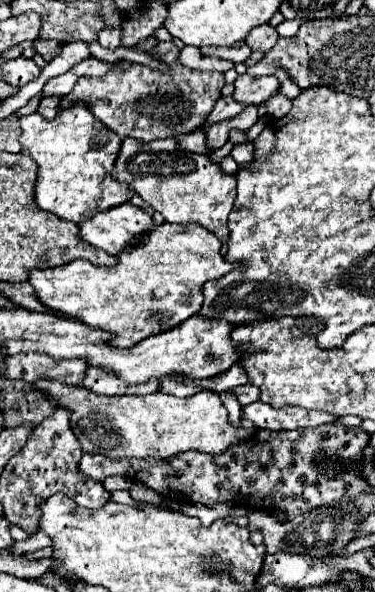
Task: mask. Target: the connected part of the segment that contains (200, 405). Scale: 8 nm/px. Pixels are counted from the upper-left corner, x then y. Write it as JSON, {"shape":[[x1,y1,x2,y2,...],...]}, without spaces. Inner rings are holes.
{"shape":[[41,379,35,389,49,395,55,403,71,411,71,429,75,431,83,451,117,457,157,457,169,459,185,451,199,451,219,455,229,447,247,441,257,433,257,429,233,427,229,423,229,413,221,403,217,393,201,391,193,397,173,397,167,393,153,395,121,395,107,397,97,395,81,385,67,385,61,381]]}

